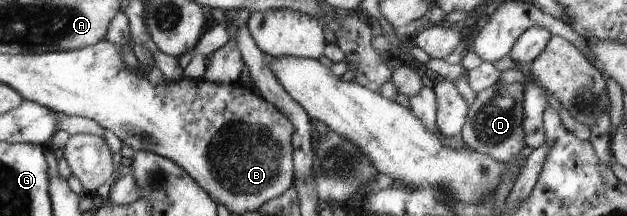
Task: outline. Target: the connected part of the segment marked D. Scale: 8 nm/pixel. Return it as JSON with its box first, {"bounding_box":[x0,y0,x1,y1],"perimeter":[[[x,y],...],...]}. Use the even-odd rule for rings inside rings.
{"bounding_box":[460,82,527,162],"perimeter":[[[520,82],[511,84],[494,84],[476,94],[469,107],[466,123],[462,126],[460,138],[468,148],[488,154],[499,162],[509,162],[518,156],[527,146],[523,130],[523,85]]]}

